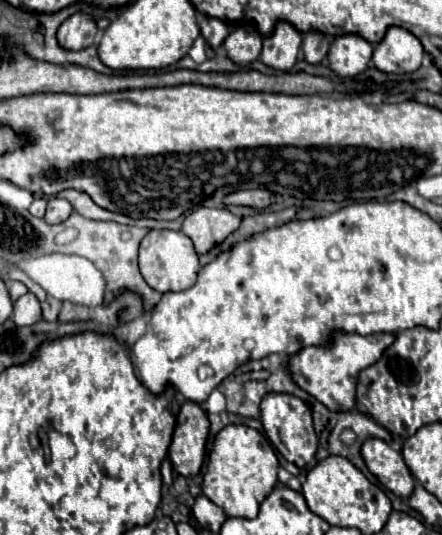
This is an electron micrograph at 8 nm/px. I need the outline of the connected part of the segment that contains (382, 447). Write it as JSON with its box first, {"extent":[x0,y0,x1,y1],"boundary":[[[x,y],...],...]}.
{"extent":[362,438,416,498],"boundary":[[[370,438],[362,444],[362,458],[366,460],[368,470],[396,496],[410,498],[414,492],[416,480],[410,474],[408,466],[400,452],[392,450],[384,440]]]}

